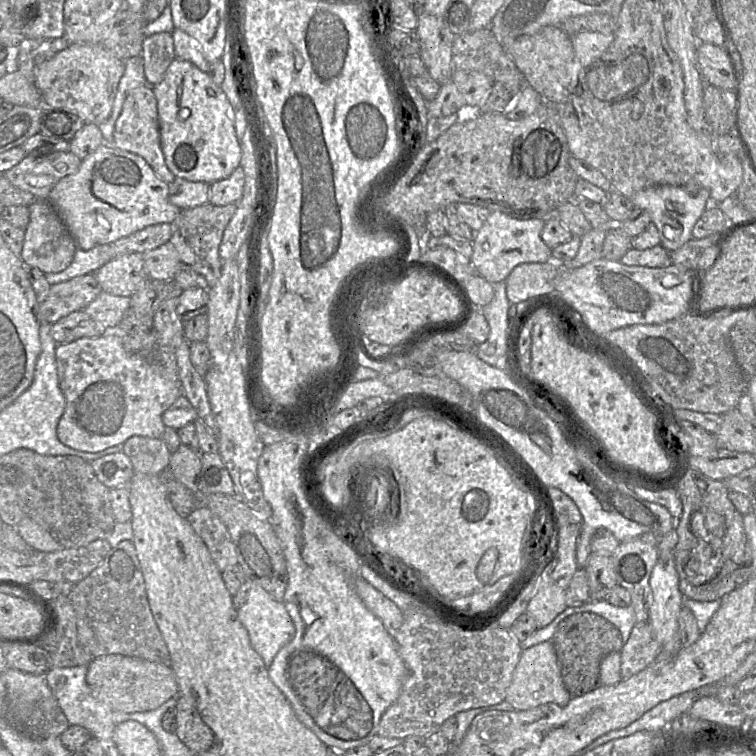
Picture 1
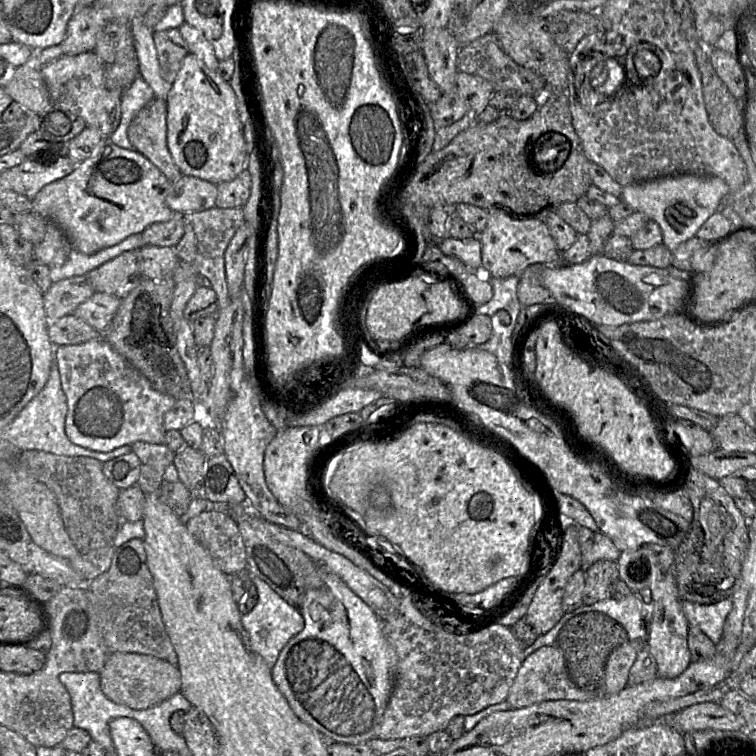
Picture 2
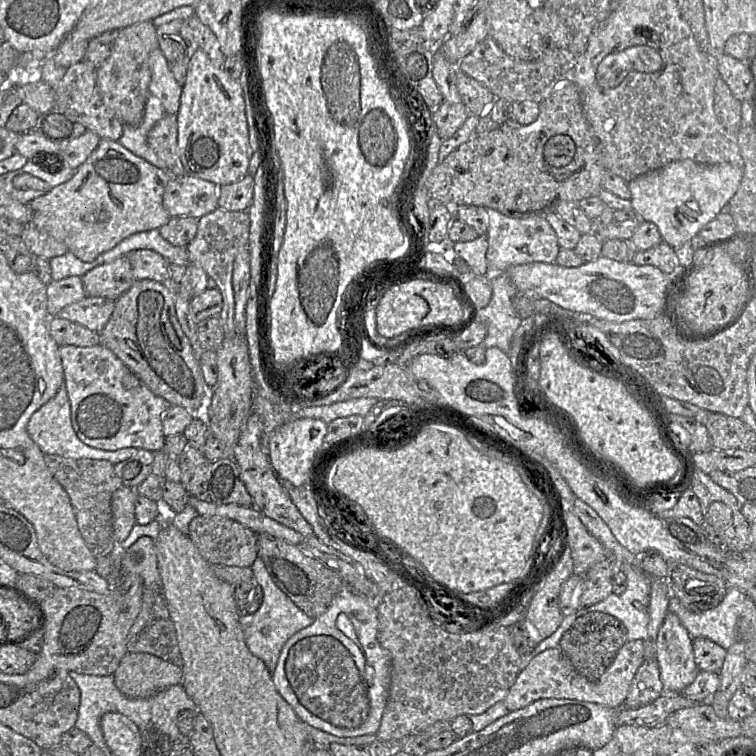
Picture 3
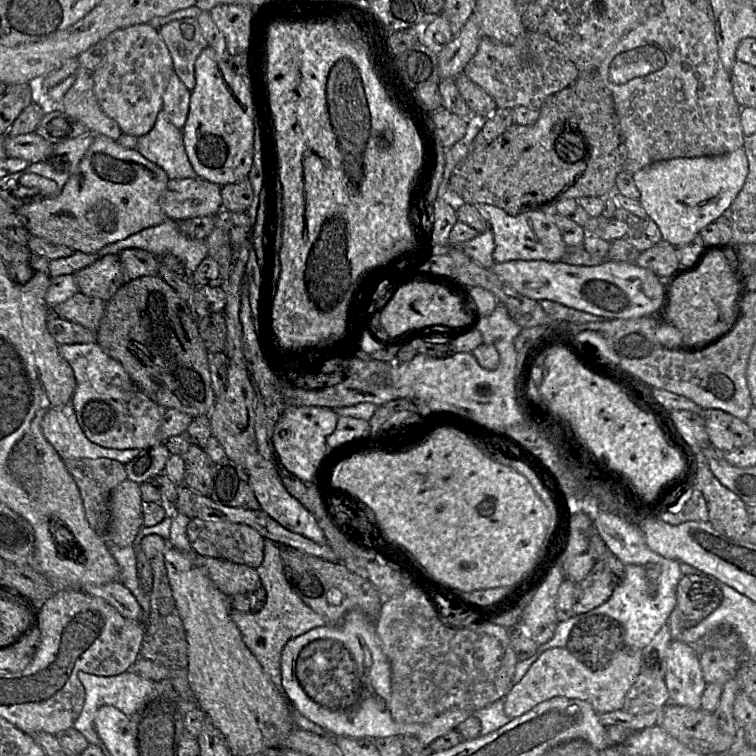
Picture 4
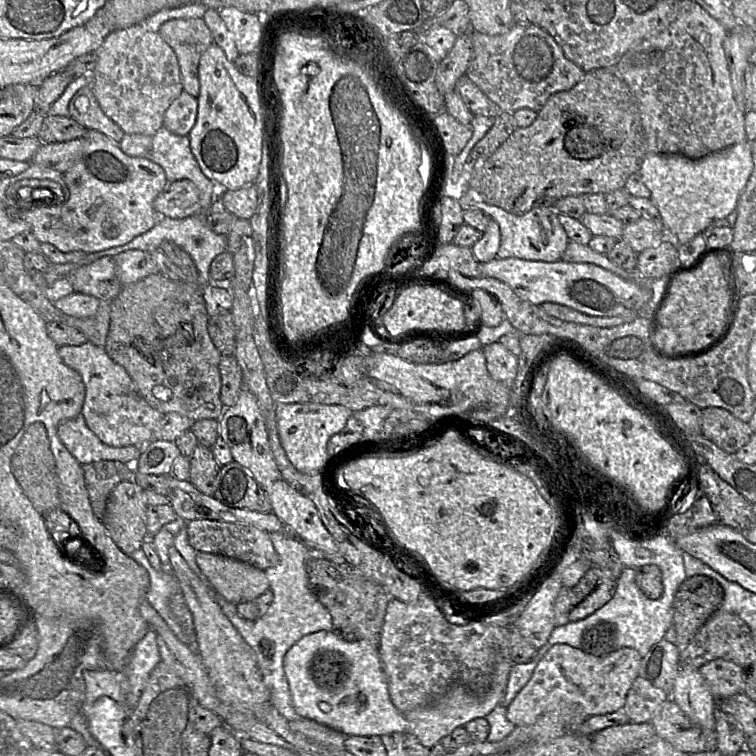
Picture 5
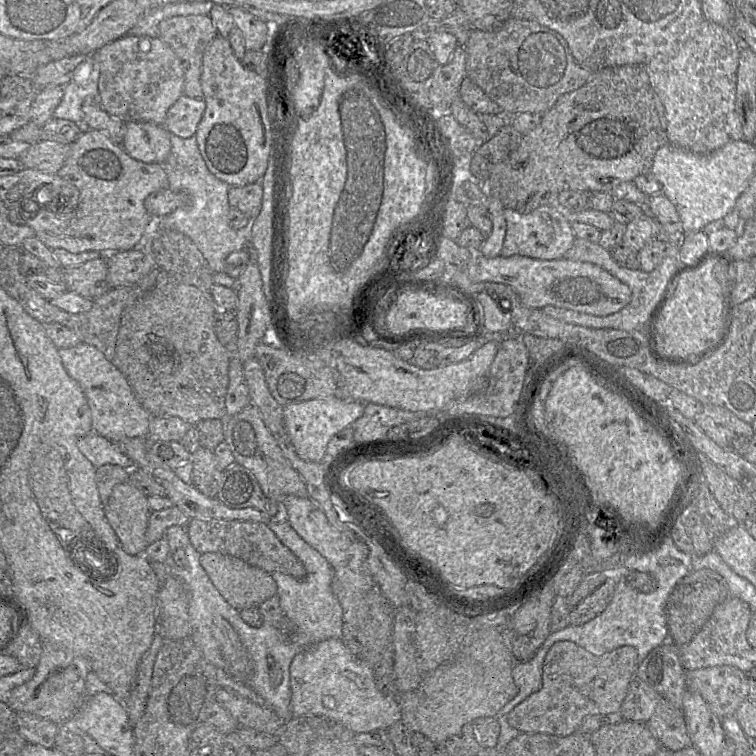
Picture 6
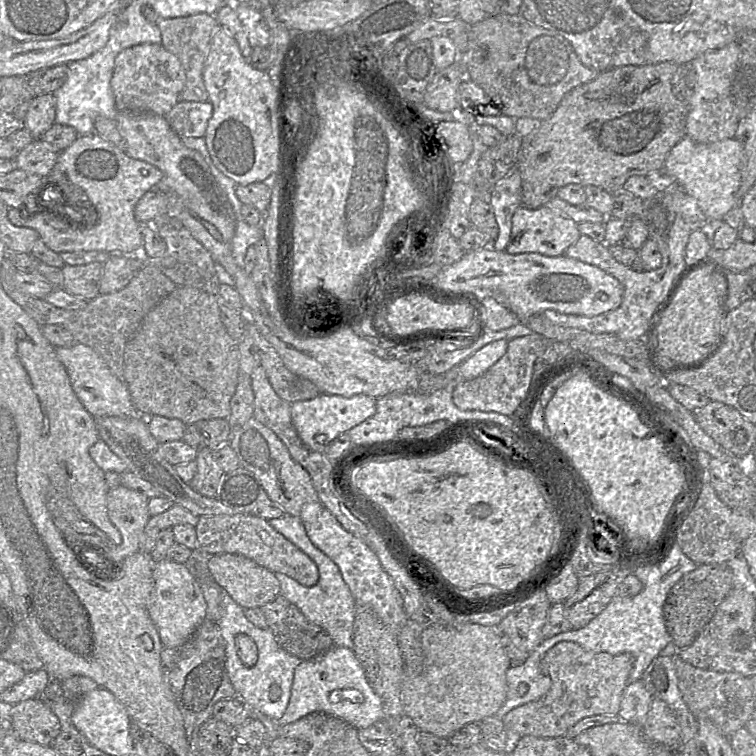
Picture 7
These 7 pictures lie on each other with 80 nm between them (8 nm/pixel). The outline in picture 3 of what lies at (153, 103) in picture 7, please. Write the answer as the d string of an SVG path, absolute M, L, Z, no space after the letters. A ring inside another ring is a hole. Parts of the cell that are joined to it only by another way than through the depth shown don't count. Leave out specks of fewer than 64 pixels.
M152 21L139 22L118 31L110 56L97 68L97 85L104 103L113 110L116 117L124 124L135 126L143 119L146 102L151 95L151 68L149 57L155 48L159 48L156 27Z

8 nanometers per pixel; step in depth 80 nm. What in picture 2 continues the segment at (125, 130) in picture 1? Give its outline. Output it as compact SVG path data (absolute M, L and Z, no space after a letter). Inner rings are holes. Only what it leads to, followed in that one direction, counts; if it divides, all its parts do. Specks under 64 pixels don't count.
M155 97L142 108L128 127L128 138L133 149L148 158L171 182L182 173L167 146L167 104Z

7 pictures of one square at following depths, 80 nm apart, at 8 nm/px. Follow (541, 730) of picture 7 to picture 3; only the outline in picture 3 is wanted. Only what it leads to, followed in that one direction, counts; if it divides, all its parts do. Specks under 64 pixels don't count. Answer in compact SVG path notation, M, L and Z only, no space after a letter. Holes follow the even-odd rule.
M627 641L599 681L591 683L577 672L569 658L558 647L549 648L534 656L519 672L503 701L508 711L521 709L539 699L575 699L620 709L624 706L632 680L644 660L644 641Z

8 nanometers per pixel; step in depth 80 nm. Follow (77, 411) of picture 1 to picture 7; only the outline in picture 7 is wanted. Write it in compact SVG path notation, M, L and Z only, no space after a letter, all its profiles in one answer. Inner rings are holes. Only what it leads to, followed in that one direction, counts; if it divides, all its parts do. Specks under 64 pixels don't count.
M74 344L71 347L55 347L55 352L67 371L76 396L95 419L139 415L123 379L112 373L95 350L83 344Z

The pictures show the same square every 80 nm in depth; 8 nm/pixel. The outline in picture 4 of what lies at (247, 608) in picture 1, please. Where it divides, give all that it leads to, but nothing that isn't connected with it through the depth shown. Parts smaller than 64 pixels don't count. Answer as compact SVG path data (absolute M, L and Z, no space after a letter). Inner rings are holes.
M265 539L263 562L256 570L262 587L267 593L264 607L259 612L249 613L232 610L231 616L240 630L246 646L260 662L279 691L282 691L281 654L284 646L291 639L302 635L301 628L309 621L313 626L317 625L312 627L313 629L325 625L325 620L308 607L291 587L284 572L279 544ZM319 623L323 623L323 625L318 625Z

